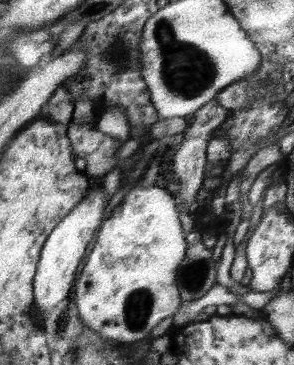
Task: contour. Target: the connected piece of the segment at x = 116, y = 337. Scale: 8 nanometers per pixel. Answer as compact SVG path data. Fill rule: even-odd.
M159 186L131 189L103 222L87 262L80 270L72 299L79 310L79 319L85 327L101 333L109 341L139 341L149 335L157 323L171 317L180 308L181 298L176 279L179 264L186 254L187 243L179 221L179 211L171 194Z

